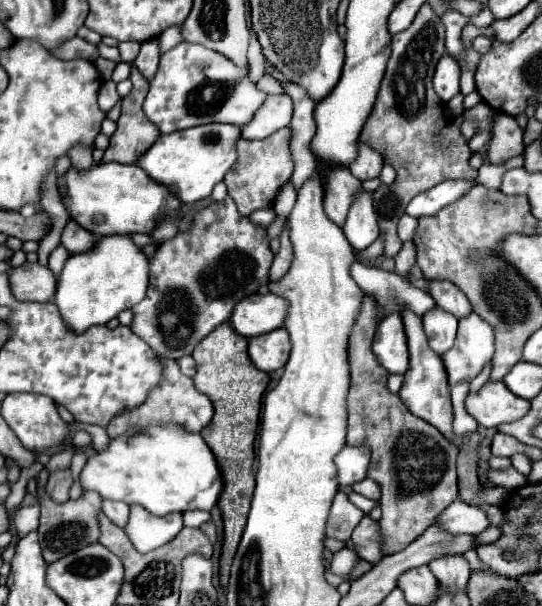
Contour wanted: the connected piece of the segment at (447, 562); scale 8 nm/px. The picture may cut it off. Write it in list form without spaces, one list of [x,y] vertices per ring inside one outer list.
[[[444,554],[442,558],[434,558],[434,562],[428,564],[432,574],[442,582],[442,586],[450,586],[450,590],[466,590],[466,582],[470,578],[468,562],[462,554]]]

